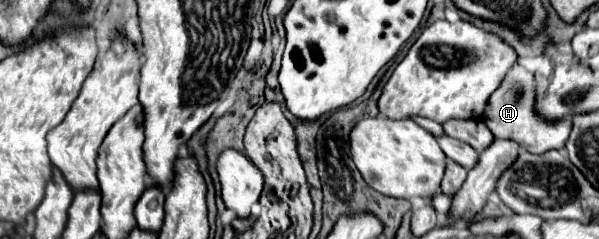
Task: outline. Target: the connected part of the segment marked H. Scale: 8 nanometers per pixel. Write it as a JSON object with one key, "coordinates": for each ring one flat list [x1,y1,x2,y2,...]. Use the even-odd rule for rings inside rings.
{"coordinates":[[514,64,508,70,508,76,504,76,502,88,496,88,496,94,492,94,492,100,488,100,488,108,484,110,482,122,490,128,494,138,506,138,518,142,522,148,534,154,542,154,552,148,564,148,570,132,572,132,572,120,560,118,560,120,544,120,538,116,538,112,530,112,530,108,536,108,536,82,534,76,524,70,522,66]]}

